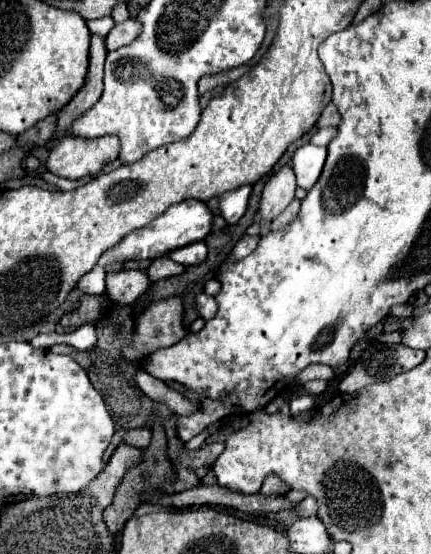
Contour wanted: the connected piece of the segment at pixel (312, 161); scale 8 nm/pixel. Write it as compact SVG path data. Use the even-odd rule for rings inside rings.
M305 144L297 148L293 154L293 170L297 176L297 186L303 190L311 190L313 184L319 180L323 164L327 158L327 148L325 146L313 146Z

